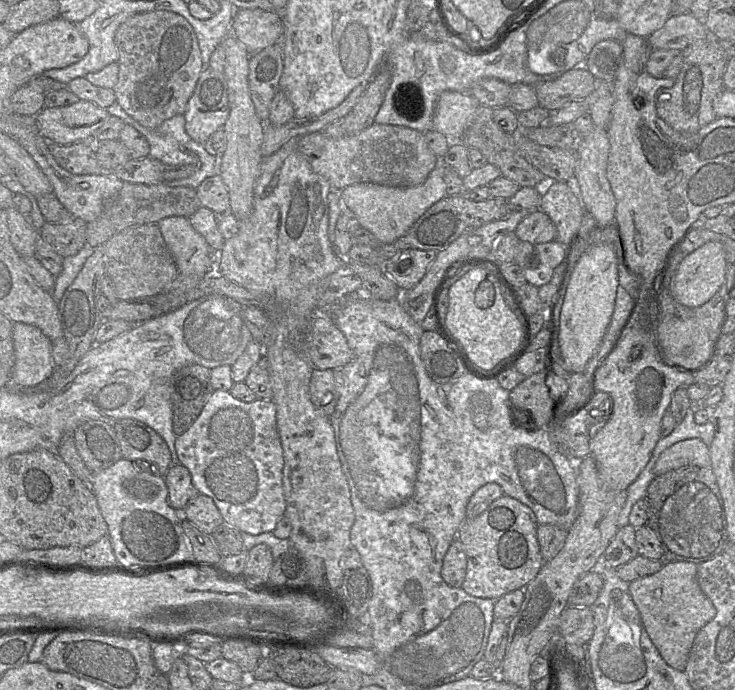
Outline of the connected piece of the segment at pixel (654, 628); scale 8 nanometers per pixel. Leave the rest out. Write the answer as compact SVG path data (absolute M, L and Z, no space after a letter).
M692 562L664 563L655 574L630 582L629 592L643 626L662 658L670 667L684 671L697 633L716 614L712 602L699 586L697 565Z

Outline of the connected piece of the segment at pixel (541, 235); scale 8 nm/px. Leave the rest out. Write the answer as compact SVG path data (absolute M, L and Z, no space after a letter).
M540 209L526 215L515 229L520 241L546 243L556 240L557 230L547 214Z

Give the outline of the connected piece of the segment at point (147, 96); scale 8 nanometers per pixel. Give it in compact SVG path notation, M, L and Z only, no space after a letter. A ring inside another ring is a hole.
M170 11L135 14L116 31L114 41L119 53L118 81L113 91L118 104L130 117L148 129L157 128L163 121L183 115L204 70L198 39L191 24L181 15Z

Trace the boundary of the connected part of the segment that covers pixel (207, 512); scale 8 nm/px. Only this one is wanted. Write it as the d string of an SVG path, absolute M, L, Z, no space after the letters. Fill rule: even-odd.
M200 493L191 498L186 504L184 518L209 535L224 523L214 501L209 496Z

